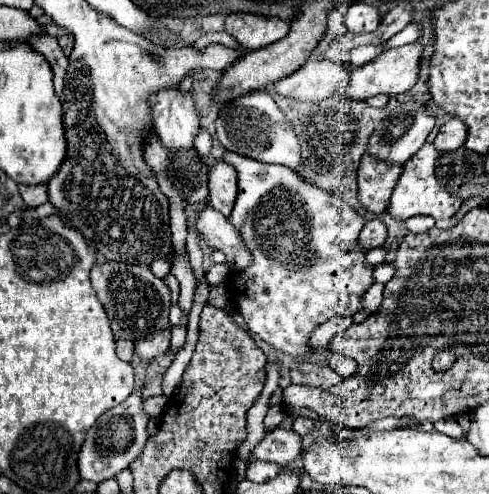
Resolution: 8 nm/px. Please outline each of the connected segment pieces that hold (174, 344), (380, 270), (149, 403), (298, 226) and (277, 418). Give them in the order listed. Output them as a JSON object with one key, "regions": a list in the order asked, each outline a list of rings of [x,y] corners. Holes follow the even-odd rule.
{"regions":[[[[173,326],[171,328],[171,352],[177,352],[185,342],[185,326]]],[[[379,264],[377,268],[375,268],[375,282],[381,282],[381,284],[387,284],[391,278],[393,278],[393,274],[395,274],[395,268],[391,266],[391,264]]],[[[153,396],[153,398],[143,400],[143,406],[151,418],[161,418],[163,412],[167,410],[167,398],[165,396]]],[[[229,150],[223,152],[223,160],[239,174],[239,194],[229,220],[235,230],[239,230],[243,242],[247,242],[247,250],[253,254],[253,262],[247,270],[227,276],[225,286],[229,300],[237,306],[253,334],[269,342],[279,352],[303,358],[313,350],[309,346],[309,334],[319,324],[335,316],[353,316],[363,308],[359,298],[363,298],[373,284],[373,266],[365,264],[365,252],[357,238],[367,220],[335,194],[309,186],[309,182],[285,166],[261,164],[239,154],[231,154]],[[279,178],[295,178],[295,190],[283,190],[283,182],[279,182]]],[[[273,406],[273,408],[269,408],[269,410],[267,410],[267,416],[265,416],[265,420],[263,420],[265,430],[275,430],[275,428],[283,422],[285,416],[287,416],[287,414],[285,414],[285,410],[283,410],[281,406]]]]}

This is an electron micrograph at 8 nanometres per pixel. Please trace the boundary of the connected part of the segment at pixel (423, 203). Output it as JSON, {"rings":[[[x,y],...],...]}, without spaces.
{"rings":[[[425,144],[411,160],[405,162],[405,172],[401,174],[393,196],[391,196],[391,204],[389,204],[389,214],[395,220],[407,220],[411,216],[433,216],[435,220],[441,218],[451,218],[463,204],[463,198],[457,198],[453,194],[449,194],[449,190],[445,186],[441,186],[435,178],[435,162],[439,160],[441,152],[433,146],[433,144]]]}

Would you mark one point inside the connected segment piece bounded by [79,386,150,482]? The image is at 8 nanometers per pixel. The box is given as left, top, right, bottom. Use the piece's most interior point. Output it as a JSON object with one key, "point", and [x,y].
{"point":[119,437]}

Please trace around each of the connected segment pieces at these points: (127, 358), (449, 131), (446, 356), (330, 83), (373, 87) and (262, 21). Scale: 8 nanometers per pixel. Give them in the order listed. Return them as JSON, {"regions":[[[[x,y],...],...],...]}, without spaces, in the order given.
{"regions":[[[[115,338],[115,350],[117,350],[117,356],[123,360],[123,362],[131,362],[135,352],[133,352],[133,342],[131,340],[123,340],[123,338]]],[[[451,118],[449,122],[445,122],[435,138],[435,146],[441,150],[441,152],[447,152],[447,150],[457,150],[459,146],[463,146],[467,138],[467,124],[459,118]]],[[[439,350],[439,352],[435,354],[435,358],[433,358],[433,370],[435,370],[435,372],[445,372],[447,368],[451,368],[453,362],[455,362],[453,352],[449,352],[449,350]]],[[[309,58],[305,66],[301,66],[291,76],[277,80],[273,86],[279,94],[295,98],[295,100],[323,100],[333,94],[341,94],[347,88],[349,70],[341,62],[333,60],[315,60]]],[[[413,42],[413,44],[405,44],[401,48],[385,50],[383,54],[379,54],[375,58],[375,62],[371,60],[369,64],[365,64],[361,68],[351,70],[351,82],[349,82],[349,88],[345,94],[351,100],[367,100],[369,96],[375,96],[375,94],[403,94],[403,92],[407,92],[419,78],[421,54],[423,54],[421,42]]],[[[229,14],[225,18],[225,32],[231,34],[245,50],[259,50],[285,38],[289,24],[273,16]]]]}

